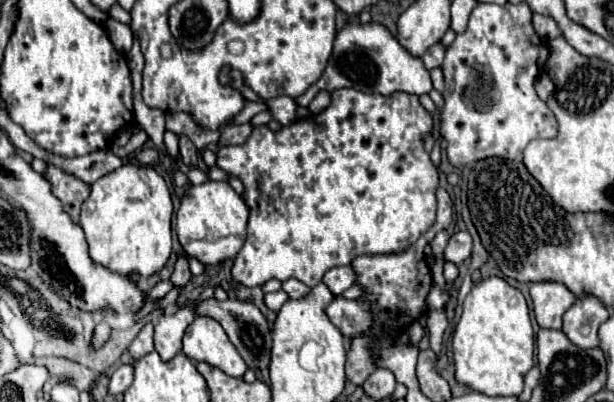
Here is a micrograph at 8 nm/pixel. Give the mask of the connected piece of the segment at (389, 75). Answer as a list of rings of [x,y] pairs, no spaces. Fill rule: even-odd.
[[[349,20],[335,36],[333,52],[323,76],[305,94],[295,98],[295,104],[307,108],[319,90],[333,92],[337,88],[355,88],[361,92],[383,94],[383,96],[389,96],[393,92],[409,92],[419,96],[431,90],[431,78],[423,62],[413,54],[409,54],[383,24],[379,22],[361,24]]]

